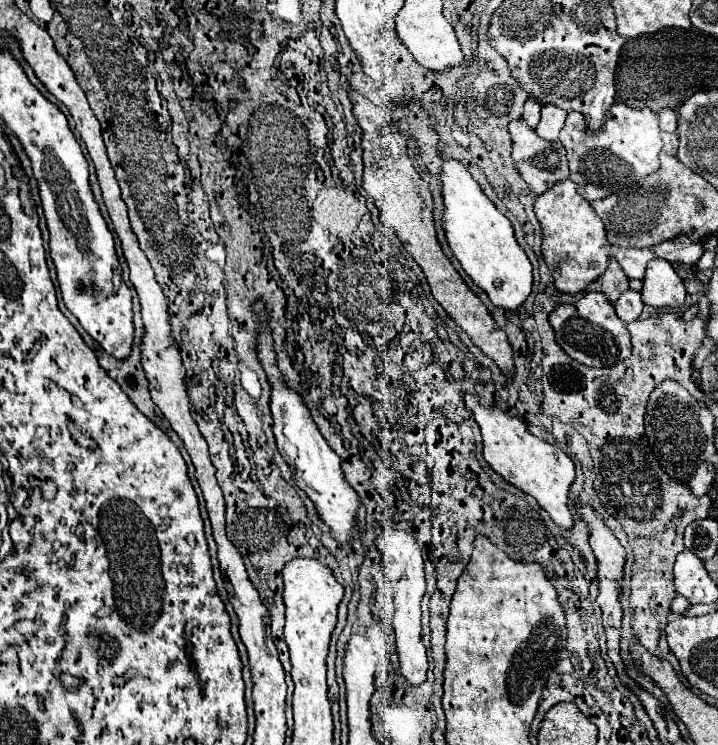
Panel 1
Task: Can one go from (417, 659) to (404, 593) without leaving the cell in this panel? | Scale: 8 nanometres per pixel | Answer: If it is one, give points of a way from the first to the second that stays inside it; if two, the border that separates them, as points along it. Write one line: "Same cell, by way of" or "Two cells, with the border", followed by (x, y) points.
Same cell, by way of (410, 644)

